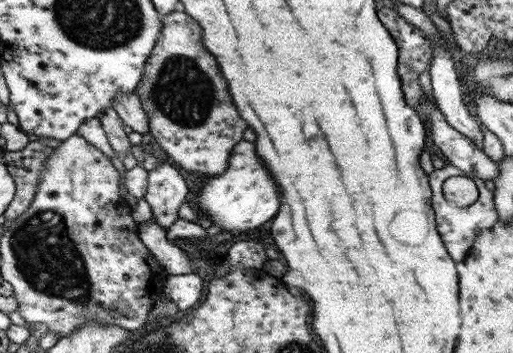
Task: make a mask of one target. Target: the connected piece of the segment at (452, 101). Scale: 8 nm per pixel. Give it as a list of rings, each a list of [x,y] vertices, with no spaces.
[[[437,43],[434,46],[433,64],[431,64],[430,68],[429,76],[431,76],[431,90],[433,91],[437,106],[443,111],[447,122],[453,125],[455,130],[461,131],[464,135],[467,135],[467,138],[470,138],[482,150],[482,142],[484,141],[484,134],[482,132],[483,127],[481,127],[481,124],[473,115],[468,102],[465,101],[463,86],[457,77],[455,64],[452,61],[450,52],[443,43]]]

